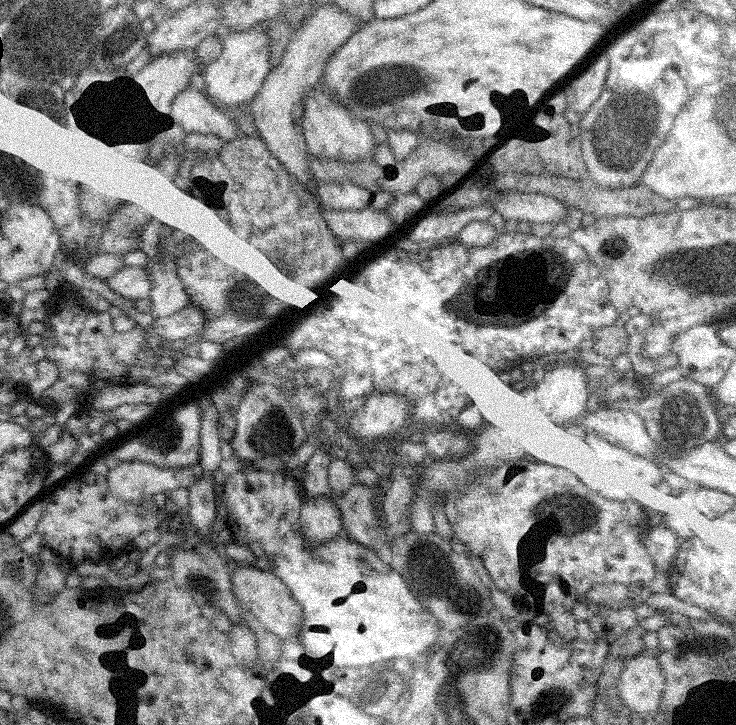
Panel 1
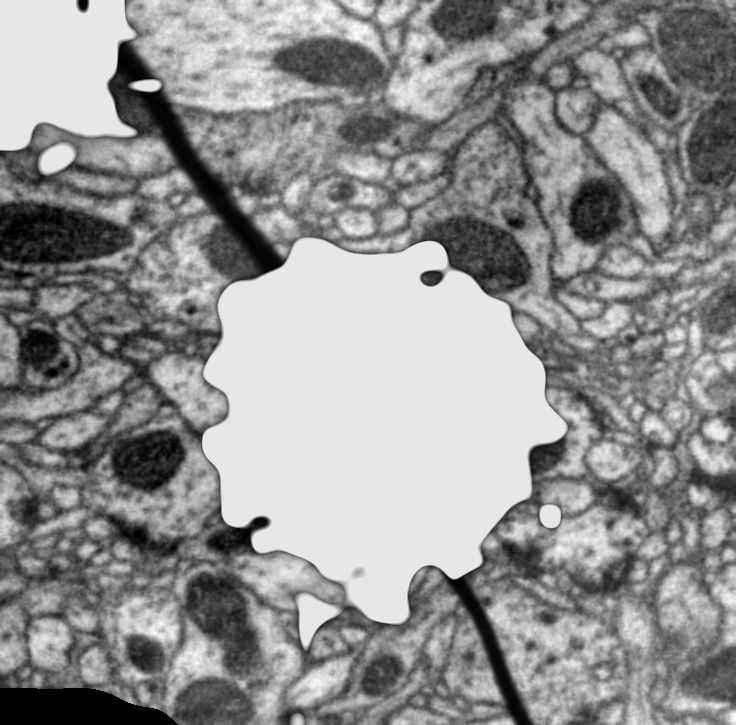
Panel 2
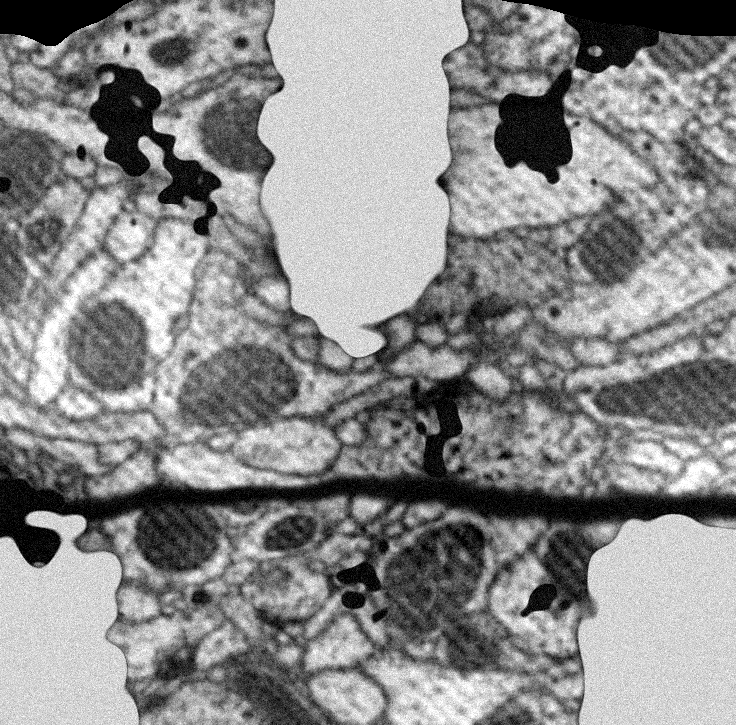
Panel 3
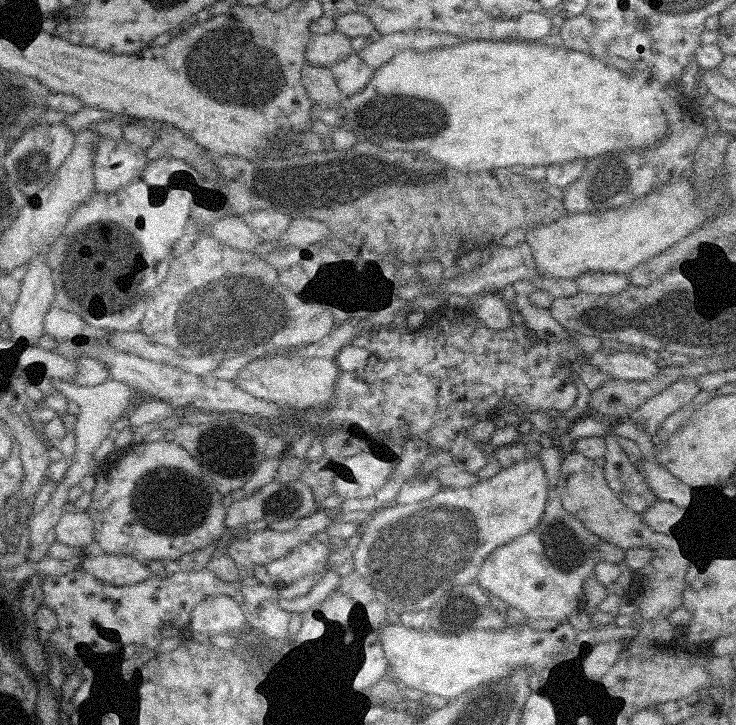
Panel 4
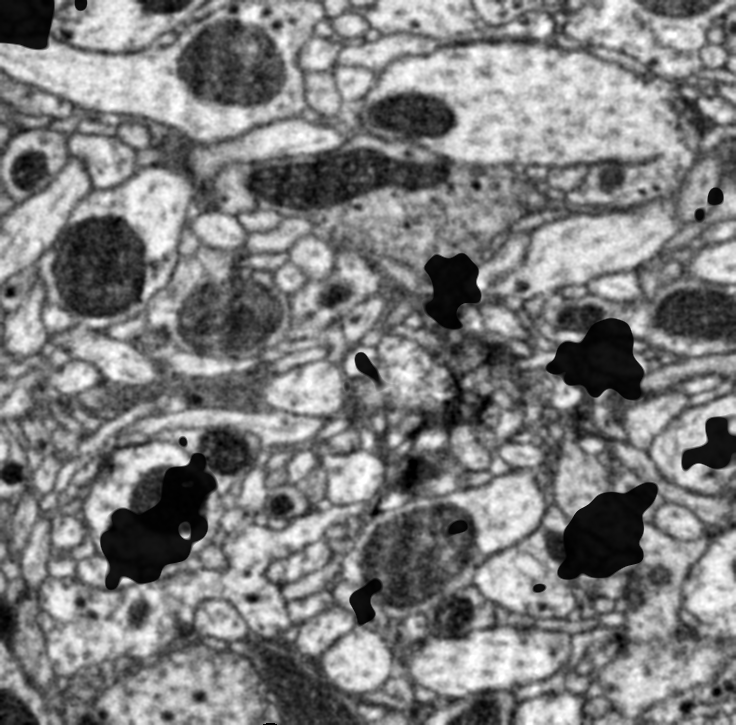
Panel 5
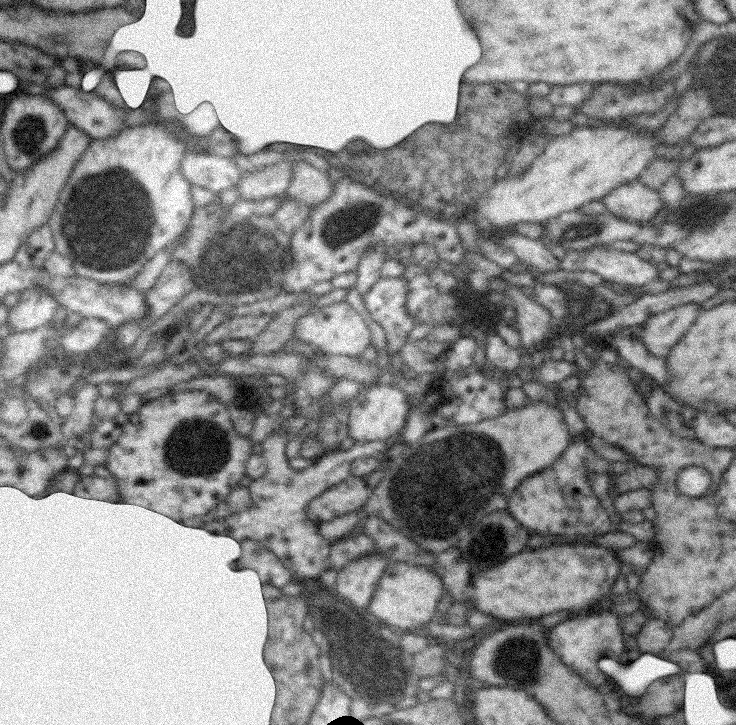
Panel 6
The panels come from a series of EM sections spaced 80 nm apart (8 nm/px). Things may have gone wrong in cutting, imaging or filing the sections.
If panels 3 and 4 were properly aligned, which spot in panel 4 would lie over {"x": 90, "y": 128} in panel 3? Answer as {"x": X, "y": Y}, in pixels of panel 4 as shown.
{"x": 84, "y": 64}

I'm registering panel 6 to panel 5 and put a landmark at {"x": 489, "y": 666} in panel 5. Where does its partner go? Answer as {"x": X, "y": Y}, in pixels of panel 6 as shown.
{"x": 531, "y": 586}

